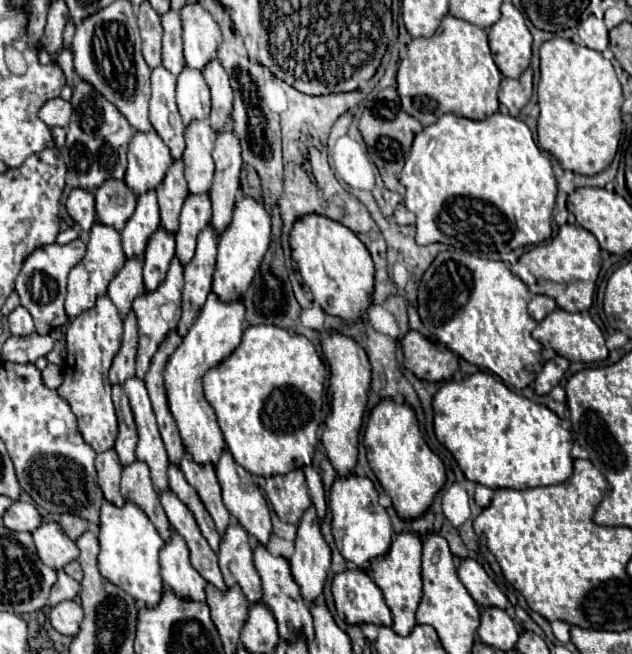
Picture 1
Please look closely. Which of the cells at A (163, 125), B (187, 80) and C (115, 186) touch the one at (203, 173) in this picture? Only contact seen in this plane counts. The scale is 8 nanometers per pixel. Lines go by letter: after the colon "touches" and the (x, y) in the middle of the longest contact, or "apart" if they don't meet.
A: touches (184, 141)
B: touches (196, 120)
C: apart

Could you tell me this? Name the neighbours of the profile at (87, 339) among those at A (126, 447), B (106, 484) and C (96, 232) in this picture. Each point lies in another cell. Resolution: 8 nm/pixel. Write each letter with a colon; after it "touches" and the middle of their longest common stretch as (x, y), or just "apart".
A: touches (116, 416)
B: touches (104, 451)
C: touches (89, 307)

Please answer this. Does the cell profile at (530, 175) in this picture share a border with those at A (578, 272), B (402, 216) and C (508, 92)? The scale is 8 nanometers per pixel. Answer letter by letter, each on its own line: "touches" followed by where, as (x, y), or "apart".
A: touches (540, 242)
B: touches (410, 211)
C: touches (510, 114)

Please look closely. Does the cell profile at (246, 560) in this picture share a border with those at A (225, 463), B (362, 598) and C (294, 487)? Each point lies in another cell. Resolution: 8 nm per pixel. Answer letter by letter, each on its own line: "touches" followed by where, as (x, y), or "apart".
A: touches (244, 529)
B: apart
C: apart

